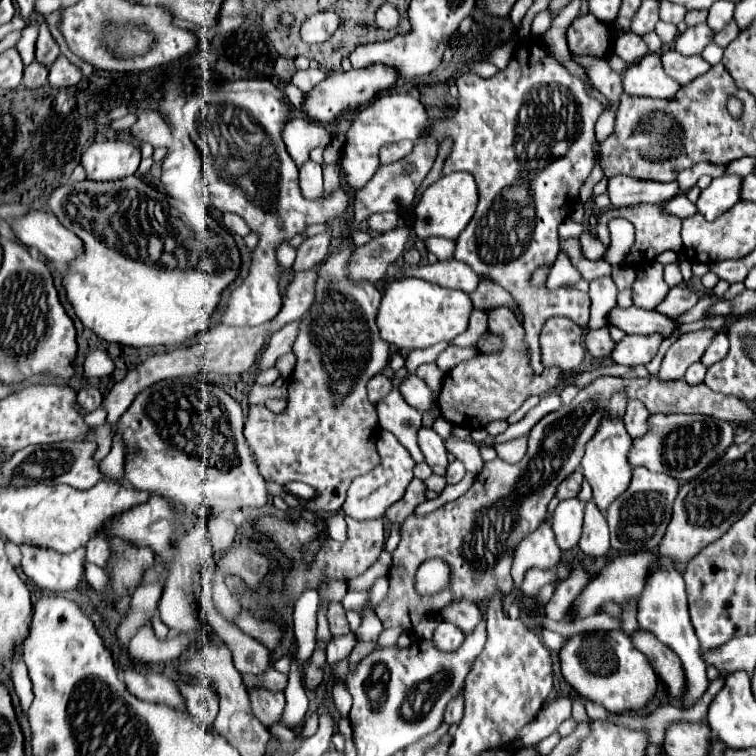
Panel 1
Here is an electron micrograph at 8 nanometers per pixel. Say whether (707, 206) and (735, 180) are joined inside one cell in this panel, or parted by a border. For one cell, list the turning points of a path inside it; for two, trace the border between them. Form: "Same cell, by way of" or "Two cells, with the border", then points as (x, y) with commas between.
Same cell, by way of (720, 187)

